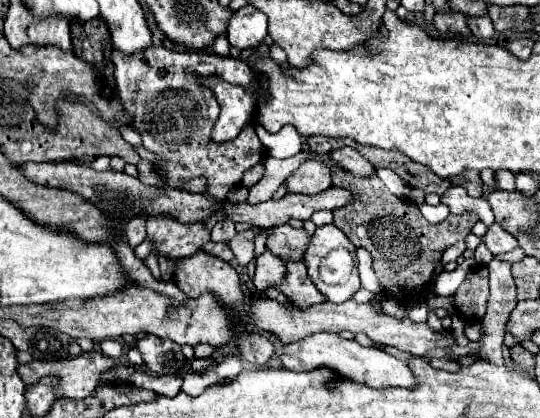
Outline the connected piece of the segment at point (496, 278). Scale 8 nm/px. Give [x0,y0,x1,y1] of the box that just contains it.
[480,258,518,364]

